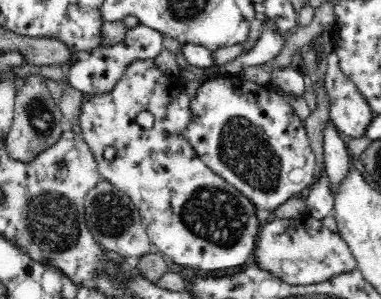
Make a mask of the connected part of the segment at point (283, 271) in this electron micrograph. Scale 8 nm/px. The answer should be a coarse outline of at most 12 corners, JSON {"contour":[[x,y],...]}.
{"contour":[[309,215],[275,219],[256,263],[288,283],[357,269],[339,232]]}

